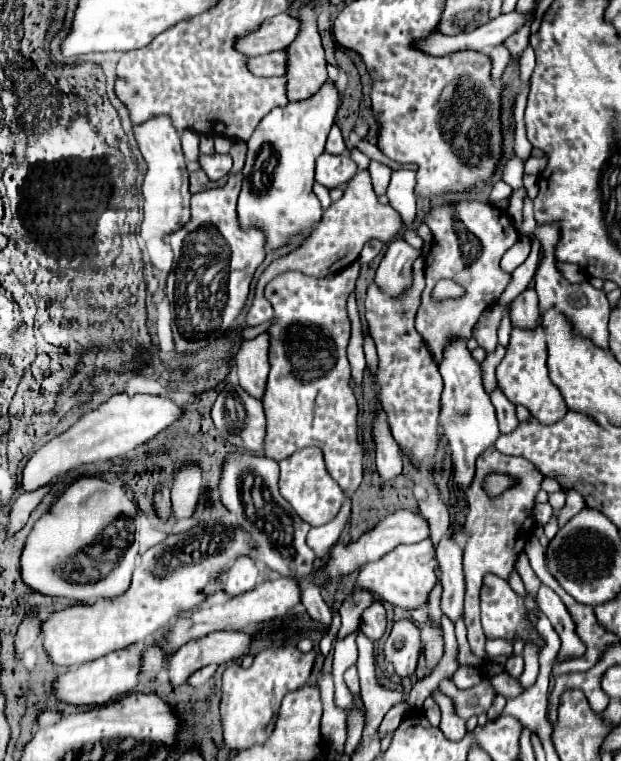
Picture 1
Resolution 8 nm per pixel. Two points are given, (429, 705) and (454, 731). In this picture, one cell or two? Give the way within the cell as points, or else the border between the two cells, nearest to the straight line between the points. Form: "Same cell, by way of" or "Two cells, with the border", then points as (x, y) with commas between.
Two cells, with the border (431, 697), (435, 700), (435, 702), (437, 702), (441, 710), (441, 722), (439, 727)

